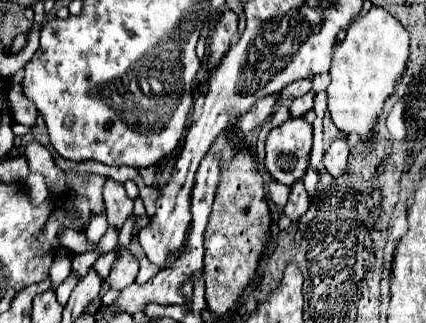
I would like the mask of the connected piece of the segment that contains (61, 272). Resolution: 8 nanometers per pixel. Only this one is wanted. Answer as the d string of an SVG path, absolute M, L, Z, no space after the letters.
M63 252L63 256L59 256L59 260L55 260L55 264L49 269L51 282L55 286L51 286L51 290L55 291L57 285L60 285L71 272L71 254Z

